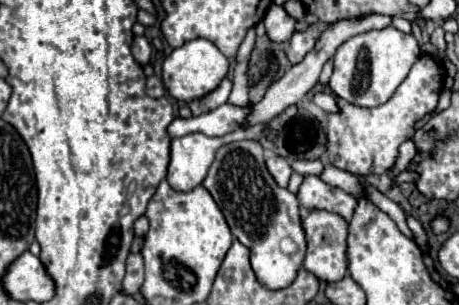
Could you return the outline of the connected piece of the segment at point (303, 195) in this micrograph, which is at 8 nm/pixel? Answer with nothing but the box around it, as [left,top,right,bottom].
[296,175,358,223]

